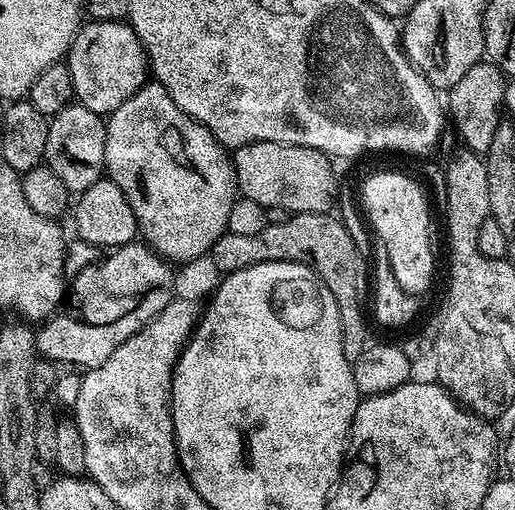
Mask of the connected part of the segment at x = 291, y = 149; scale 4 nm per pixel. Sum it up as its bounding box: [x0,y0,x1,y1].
[232,141,338,215]

